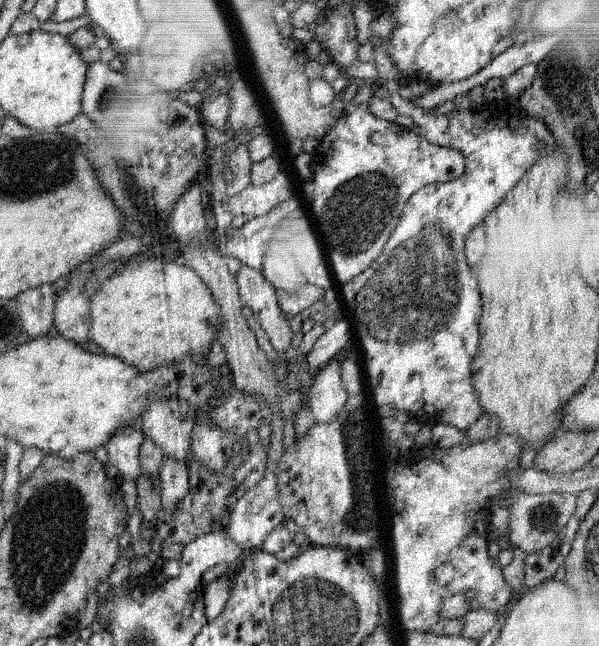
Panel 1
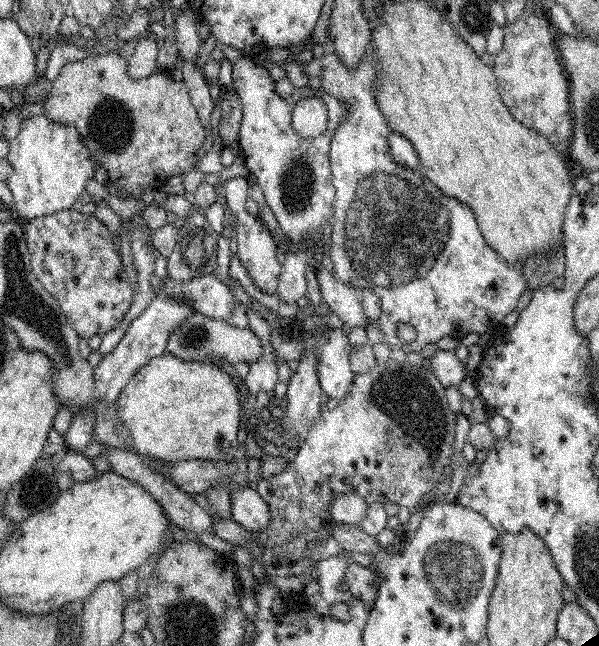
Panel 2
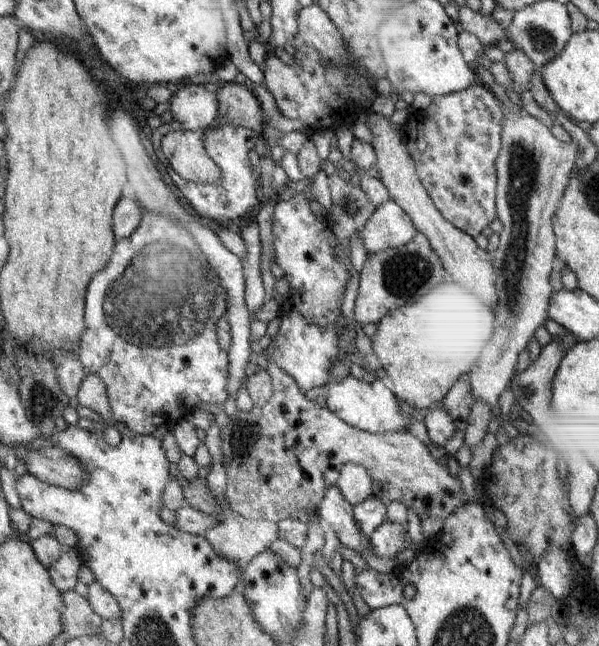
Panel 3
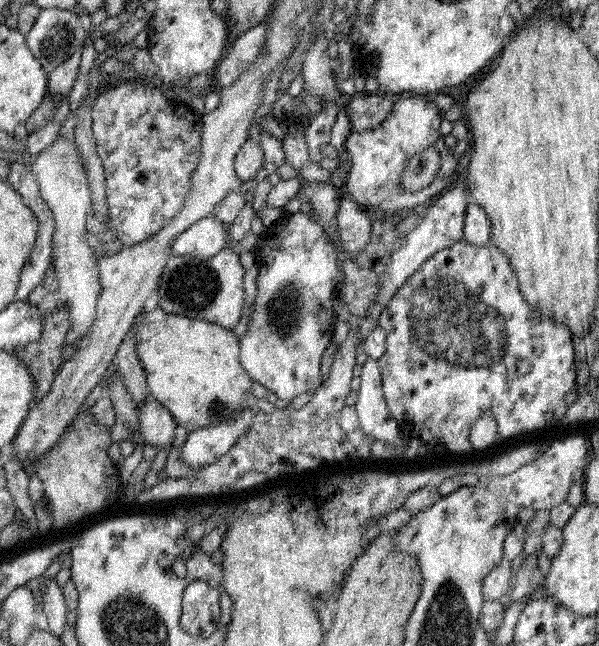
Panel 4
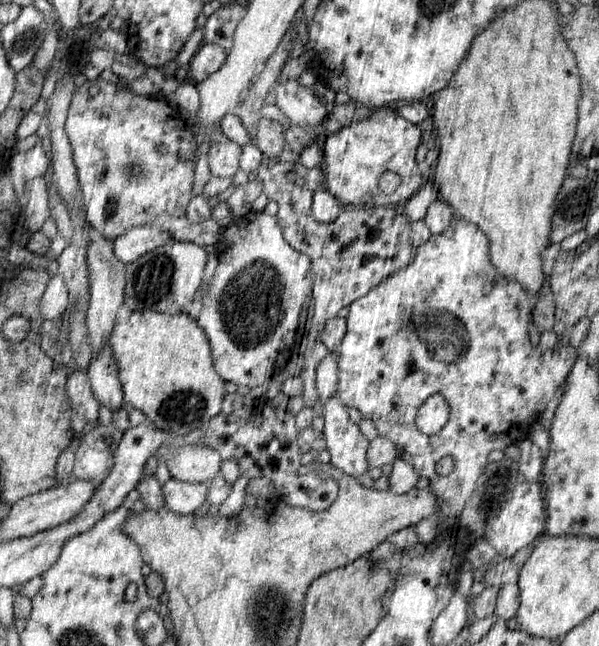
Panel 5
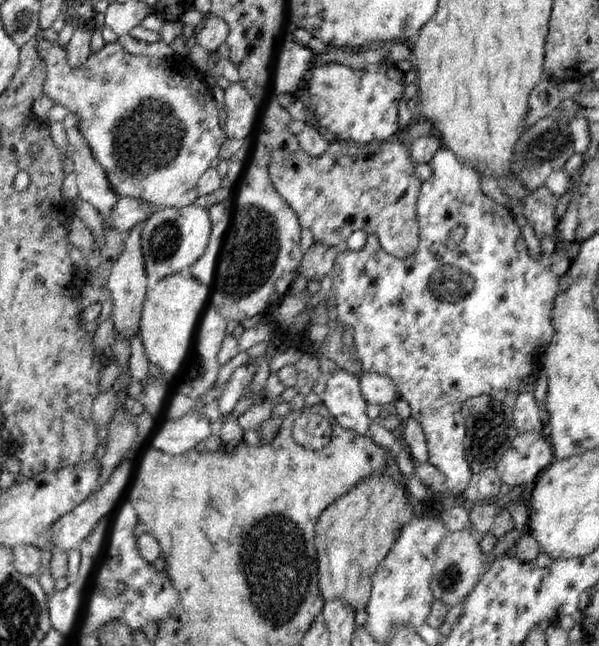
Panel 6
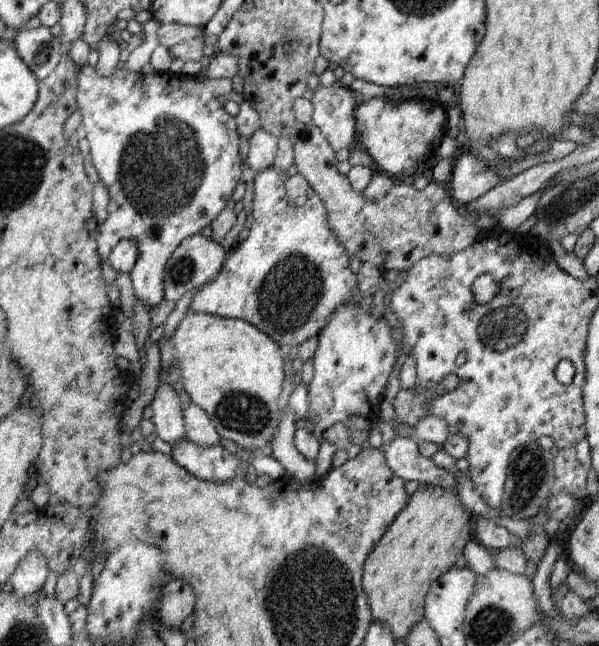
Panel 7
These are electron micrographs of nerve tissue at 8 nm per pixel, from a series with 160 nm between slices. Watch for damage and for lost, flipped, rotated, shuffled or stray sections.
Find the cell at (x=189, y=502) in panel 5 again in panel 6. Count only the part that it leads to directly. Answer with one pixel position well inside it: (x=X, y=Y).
(x=173, y=437)

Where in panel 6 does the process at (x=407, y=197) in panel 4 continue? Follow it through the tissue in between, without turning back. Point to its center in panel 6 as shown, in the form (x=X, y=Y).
(x=355, y=107)

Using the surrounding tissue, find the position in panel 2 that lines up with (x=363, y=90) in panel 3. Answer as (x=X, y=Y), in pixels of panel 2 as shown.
(x=122, y=159)

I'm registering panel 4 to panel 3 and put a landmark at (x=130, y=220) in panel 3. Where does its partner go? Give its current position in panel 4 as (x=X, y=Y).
(x=473, y=238)

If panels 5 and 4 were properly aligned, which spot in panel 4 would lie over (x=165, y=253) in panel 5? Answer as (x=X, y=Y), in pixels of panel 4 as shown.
(x=203, y=259)

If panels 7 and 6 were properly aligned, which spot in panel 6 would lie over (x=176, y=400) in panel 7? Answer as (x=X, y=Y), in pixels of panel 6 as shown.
(x=160, y=371)

